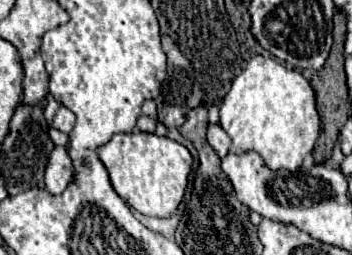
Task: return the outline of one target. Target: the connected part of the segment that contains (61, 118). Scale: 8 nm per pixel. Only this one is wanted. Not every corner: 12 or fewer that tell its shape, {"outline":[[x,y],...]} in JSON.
{"outline":[[61,105],[53,127],[71,133],[75,115]]}

